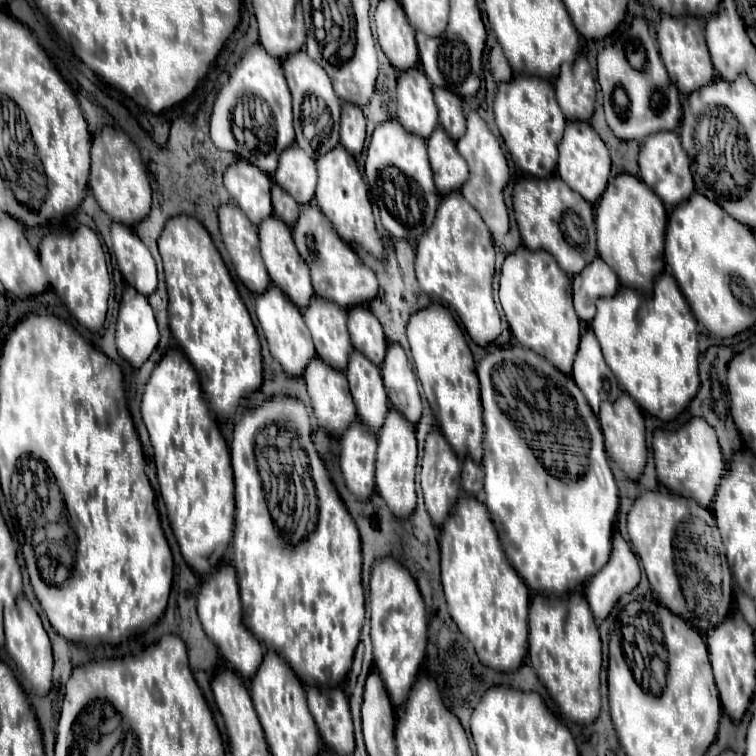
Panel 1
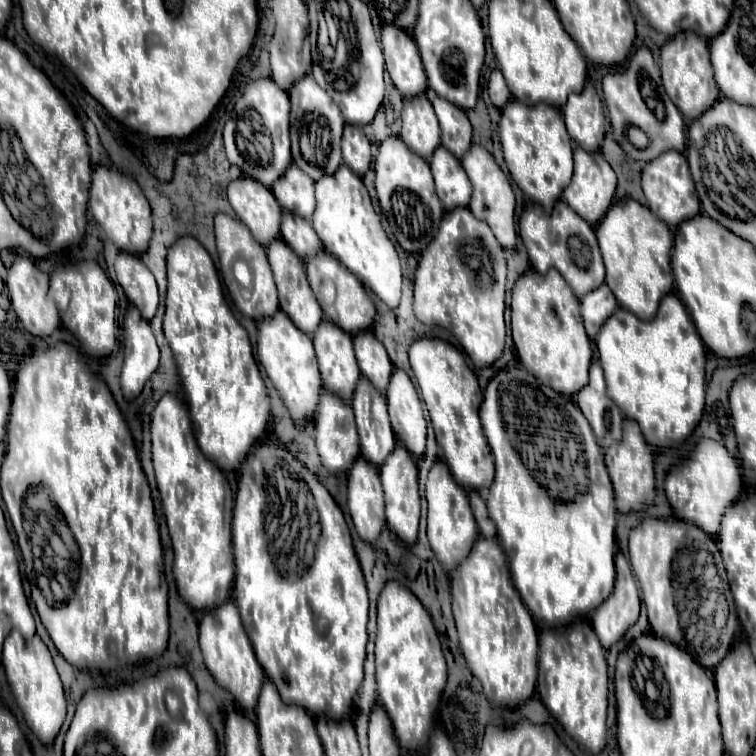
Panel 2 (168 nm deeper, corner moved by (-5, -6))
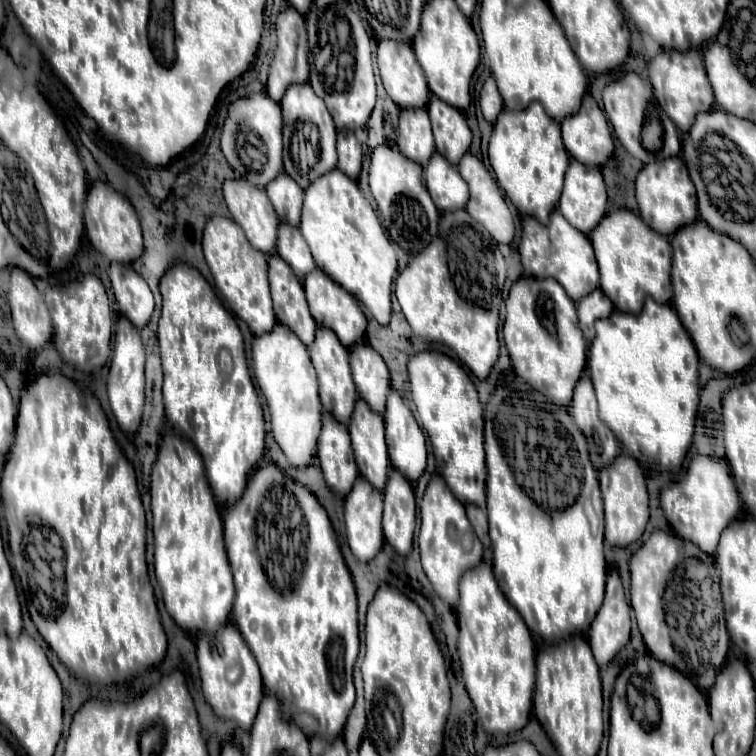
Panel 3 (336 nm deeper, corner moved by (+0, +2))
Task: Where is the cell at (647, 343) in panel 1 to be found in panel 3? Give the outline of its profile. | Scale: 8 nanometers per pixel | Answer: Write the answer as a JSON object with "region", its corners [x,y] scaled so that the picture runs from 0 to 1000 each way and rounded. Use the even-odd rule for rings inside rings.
{"region":[[[853,396],[853,406],[845,417],[837,417],[837,414],[824,414],[824,411],[811,411],[811,417],[800,419],[800,422],[790,422],[787,425],[787,448],[782,454],[778,462],[776,484],[779,485],[779,493],[782,493],[782,501],[784,501],[784,512],[787,512],[787,522],[790,522],[790,530],[792,530],[792,549],[795,554],[811,567],[813,578],[819,581],[824,597],[829,594],[835,602],[840,602],[845,607],[845,612],[856,620],[888,620],[893,618],[896,612],[903,612],[906,602],[909,602],[909,594],[914,589],[914,581],[917,581],[917,562],[919,562],[919,546],[922,546],[922,536],[925,536],[925,470],[922,470],[922,462],[911,446],[911,440],[906,438],[906,433],[901,430],[898,425],[898,417],[896,411],[888,406],[888,403],[877,403],[877,401],[866,401],[864,396]]]}

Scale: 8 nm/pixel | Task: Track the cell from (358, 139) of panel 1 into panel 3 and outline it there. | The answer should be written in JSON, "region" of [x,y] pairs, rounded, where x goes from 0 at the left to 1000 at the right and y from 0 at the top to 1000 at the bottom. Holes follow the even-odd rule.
{"region":[[[451,171],[446,176],[446,202],[448,202],[446,221],[456,226],[456,231],[462,231],[464,237],[472,237],[480,213],[480,194],[464,171]]]}

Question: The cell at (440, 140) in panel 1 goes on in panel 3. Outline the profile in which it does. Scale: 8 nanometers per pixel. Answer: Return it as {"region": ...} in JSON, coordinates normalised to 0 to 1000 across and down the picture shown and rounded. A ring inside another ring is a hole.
{"region":[[[573,202],[562,218],[562,242],[581,279],[612,276],[620,263],[620,247],[610,237],[602,218],[597,218],[583,202]]]}

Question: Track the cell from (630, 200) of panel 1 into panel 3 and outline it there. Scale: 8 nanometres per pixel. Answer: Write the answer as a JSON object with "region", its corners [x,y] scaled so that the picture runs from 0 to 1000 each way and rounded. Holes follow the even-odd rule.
{"region":[[[813,276],[795,290],[795,295],[779,308],[779,316],[792,348],[795,382],[806,390],[806,396],[811,396],[813,409],[843,417],[853,393],[864,393],[869,401],[888,398],[888,321],[880,311],[869,311],[869,306],[864,306],[843,282],[832,276]]]}

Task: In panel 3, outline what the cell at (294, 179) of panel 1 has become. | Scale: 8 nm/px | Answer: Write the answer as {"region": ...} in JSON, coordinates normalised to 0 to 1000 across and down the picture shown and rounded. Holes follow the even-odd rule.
{"region":[[[377,226],[372,231],[366,231],[366,237],[361,237],[351,247],[351,253],[369,284],[369,292],[396,298],[403,253]]]}

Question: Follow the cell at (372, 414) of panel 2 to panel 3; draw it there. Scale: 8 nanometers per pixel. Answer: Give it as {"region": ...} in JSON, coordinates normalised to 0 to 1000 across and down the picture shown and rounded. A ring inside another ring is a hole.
{"region":[[[478,525],[470,530],[467,554],[462,557],[462,575],[475,626],[483,628],[493,644],[507,647],[517,620],[509,586],[509,560],[507,552],[499,549]]]}

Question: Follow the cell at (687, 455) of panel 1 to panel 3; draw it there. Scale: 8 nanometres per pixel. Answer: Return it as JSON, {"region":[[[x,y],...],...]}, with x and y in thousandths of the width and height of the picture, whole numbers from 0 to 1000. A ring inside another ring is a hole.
{"region":[[[930,602],[917,604],[906,634],[896,636],[893,642],[882,642],[874,649],[874,671],[880,676],[885,694],[893,700],[896,708],[901,708],[901,713],[911,713],[922,718],[930,729],[943,734],[954,702],[970,687],[975,687],[980,673],[978,652],[962,610],[946,610]]]}

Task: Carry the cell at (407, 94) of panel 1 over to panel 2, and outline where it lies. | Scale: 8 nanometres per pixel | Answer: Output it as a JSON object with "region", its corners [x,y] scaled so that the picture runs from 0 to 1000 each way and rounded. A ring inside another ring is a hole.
{"region":[[[563,126],[534,131],[529,184],[545,202],[550,202],[558,210],[569,210],[577,194],[582,194],[579,157]]]}

